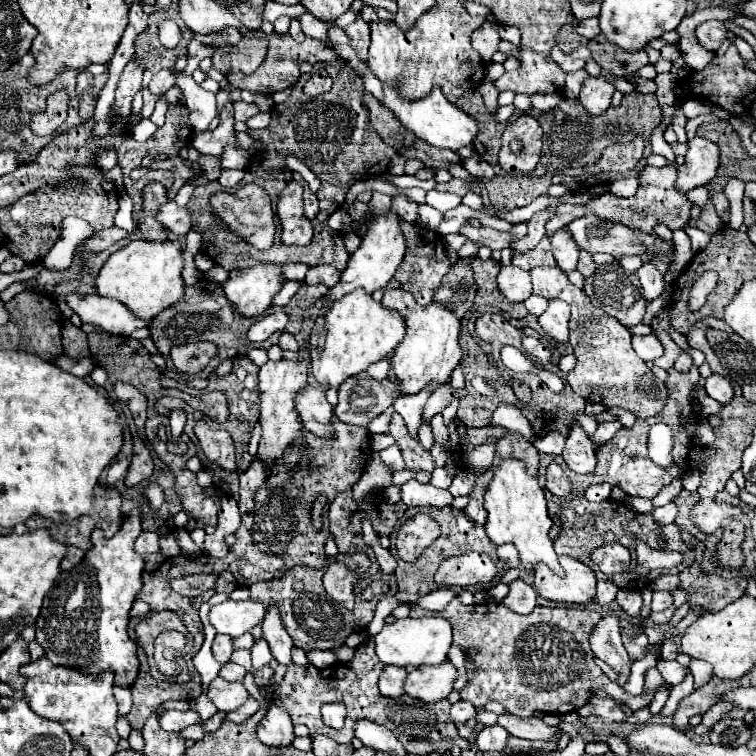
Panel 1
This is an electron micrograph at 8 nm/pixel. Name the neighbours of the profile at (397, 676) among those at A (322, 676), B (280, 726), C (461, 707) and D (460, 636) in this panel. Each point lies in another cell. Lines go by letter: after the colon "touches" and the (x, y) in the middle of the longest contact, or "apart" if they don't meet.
A: touches (384, 694)
B: apart
C: apart
D: apart

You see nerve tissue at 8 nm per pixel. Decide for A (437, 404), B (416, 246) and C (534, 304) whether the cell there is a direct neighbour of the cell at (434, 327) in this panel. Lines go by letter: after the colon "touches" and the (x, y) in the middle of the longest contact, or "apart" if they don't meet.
A: touches (439, 387)
B: touches (414, 298)
C: apart

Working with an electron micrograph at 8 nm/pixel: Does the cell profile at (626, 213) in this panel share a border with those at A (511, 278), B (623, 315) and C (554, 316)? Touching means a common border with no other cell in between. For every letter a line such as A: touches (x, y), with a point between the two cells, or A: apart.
A: apart
B: apart
C: apart

